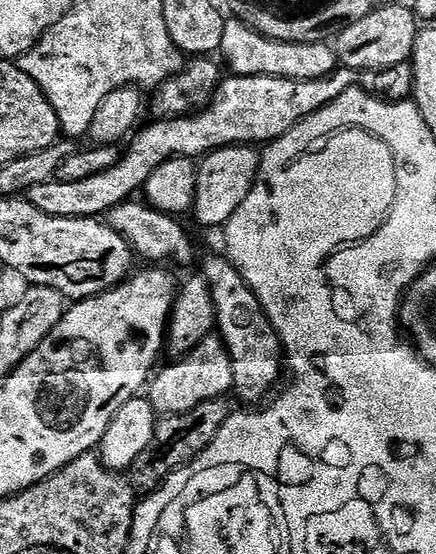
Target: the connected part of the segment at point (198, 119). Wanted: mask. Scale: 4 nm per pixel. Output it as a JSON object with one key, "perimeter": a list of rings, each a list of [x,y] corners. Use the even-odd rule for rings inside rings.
{"perimeter":[[[411,62],[402,65],[394,65],[390,69],[378,69],[377,71],[351,71],[348,67],[340,67],[332,74],[321,79],[283,79],[282,77],[270,77],[269,75],[232,75],[223,80],[222,86],[216,93],[215,99],[202,111],[190,115],[181,115],[178,119],[157,118],[156,123],[149,127],[141,126],[131,136],[126,150],[121,154],[120,160],[110,165],[104,171],[90,177],[82,177],[82,181],[62,181],[59,177],[52,179],[46,185],[34,185],[30,193],[30,202],[34,209],[46,213],[50,217],[66,217],[67,219],[95,219],[107,216],[110,209],[129,202],[132,195],[139,192],[150,181],[150,173],[166,165],[171,159],[191,159],[199,161],[211,151],[217,151],[223,147],[235,147],[237,145],[272,145],[277,139],[294,129],[298,121],[310,117],[310,113],[318,113],[334,97],[342,97],[346,89],[361,87],[363,91],[369,91],[371,95],[377,95],[379,99],[387,99],[389,103],[402,103],[413,98],[416,90],[416,78]]]}

